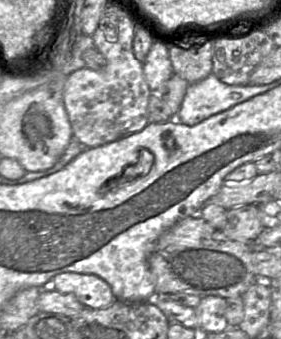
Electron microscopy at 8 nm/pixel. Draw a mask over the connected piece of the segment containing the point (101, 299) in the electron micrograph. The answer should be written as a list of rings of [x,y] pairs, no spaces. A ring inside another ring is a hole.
[[[65,272],[52,278],[54,289],[75,296],[85,308],[107,308],[117,299],[110,285],[94,274]]]

